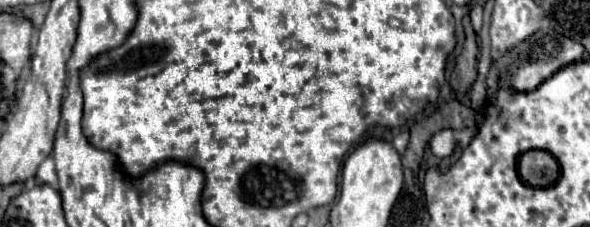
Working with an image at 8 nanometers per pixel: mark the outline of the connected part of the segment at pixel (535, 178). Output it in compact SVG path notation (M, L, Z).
M529 150L519 158L519 176L533 188L549 188L559 178L557 160L545 150Z

